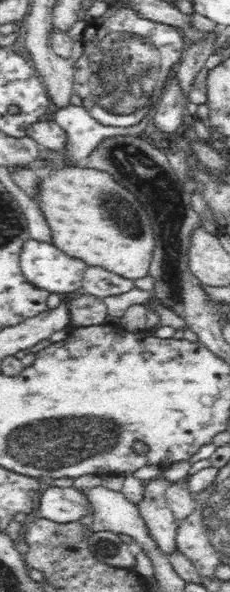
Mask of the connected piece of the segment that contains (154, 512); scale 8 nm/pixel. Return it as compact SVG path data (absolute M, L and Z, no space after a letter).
M148 479L144 496L136 506L149 528L149 534L166 555L177 548L177 528L180 524L168 508L165 494L169 487L166 479Z

